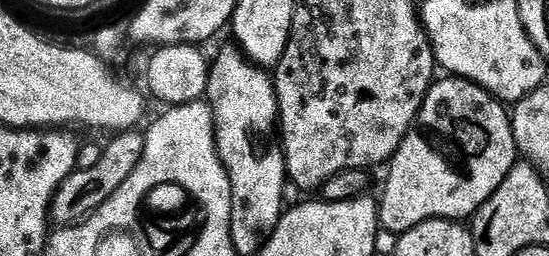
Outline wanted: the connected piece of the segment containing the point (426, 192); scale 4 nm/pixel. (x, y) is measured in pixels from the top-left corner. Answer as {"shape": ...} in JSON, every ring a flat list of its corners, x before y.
{"shape":[[442,76,426,93,417,120,417,125,422,126,422,134,417,134,417,129,411,128,388,163,390,171,386,174,386,187,378,202,381,229,401,236,429,218,469,219,470,202,466,202,466,206,446,206,446,194,454,198,454,194,458,194,454,186,458,186,458,182,466,182,466,190,462,190,466,198,478,198,478,194,487,194,490,198,492,192,504,184,504,176,508,176,508,171,502,162,506,162,510,154,519,157,517,146,510,150,510,137,514,135,514,130,512,127,506,130,510,114,502,118,502,114,498,114,498,110,494,110,494,106,490,106,482,94,478,94,478,98,470,94,470,98,462,102,462,118,466,118,466,130,470,130,470,126,474,126,474,130,470,130,470,138,466,138,470,146,466,146,466,162,462,162,462,174,446,178,450,162,446,162,446,150,442,150,442,146,446,146,446,142,442,142,442,138,446,138,446,114,442,114,442,106,446,106,446,102,442,102,442,86,466,86,468,82,466,78]]}

